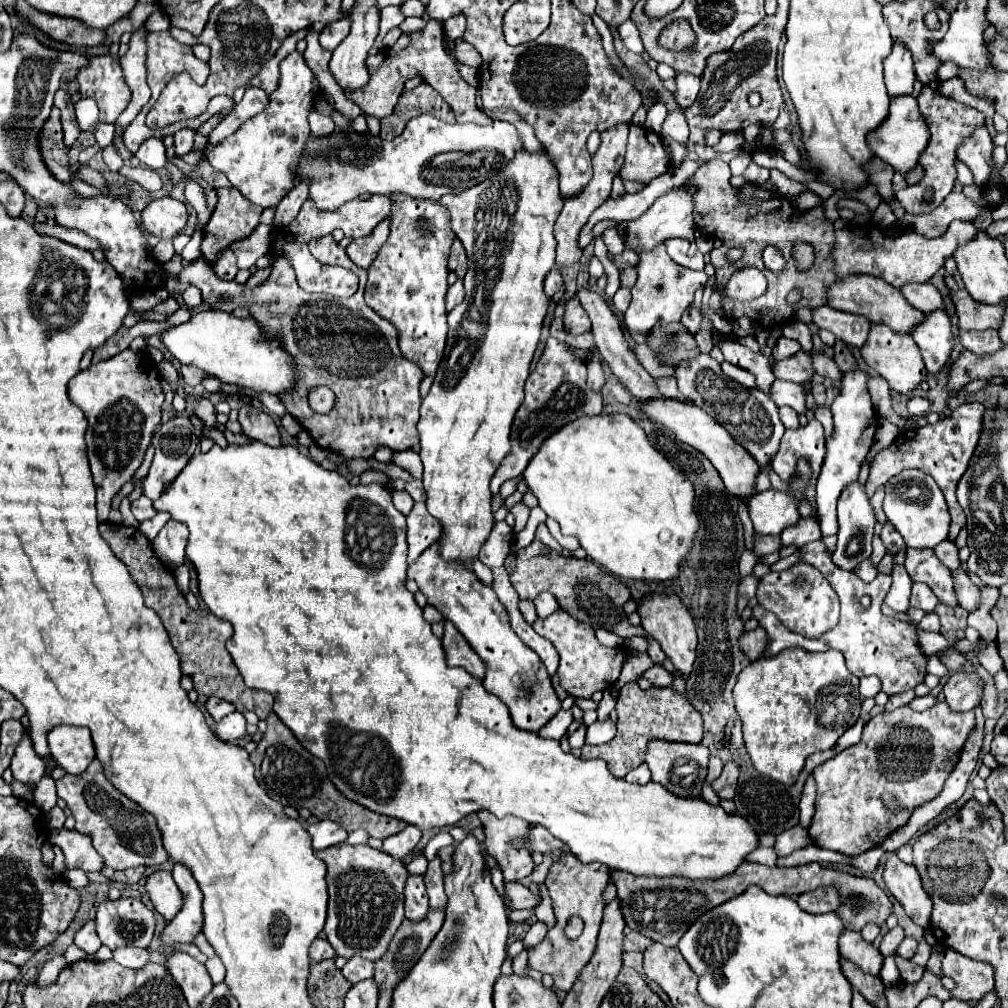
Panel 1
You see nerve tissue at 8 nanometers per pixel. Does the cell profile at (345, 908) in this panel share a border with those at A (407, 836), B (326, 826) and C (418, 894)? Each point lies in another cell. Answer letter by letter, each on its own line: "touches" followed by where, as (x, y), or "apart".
A: touches (390, 855)
B: touches (329, 846)
C: touches (404, 896)

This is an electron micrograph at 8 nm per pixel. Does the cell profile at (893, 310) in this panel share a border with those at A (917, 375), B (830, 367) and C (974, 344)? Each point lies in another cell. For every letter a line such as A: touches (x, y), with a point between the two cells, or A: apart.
A: touches (890, 327)
B: apart
C: apart

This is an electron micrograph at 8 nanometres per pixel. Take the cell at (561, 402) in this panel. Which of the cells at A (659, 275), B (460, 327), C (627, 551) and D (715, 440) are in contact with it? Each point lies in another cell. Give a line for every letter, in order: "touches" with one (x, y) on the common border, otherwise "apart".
A: apart
B: touches (509, 435)
C: touches (554, 433)
D: apart

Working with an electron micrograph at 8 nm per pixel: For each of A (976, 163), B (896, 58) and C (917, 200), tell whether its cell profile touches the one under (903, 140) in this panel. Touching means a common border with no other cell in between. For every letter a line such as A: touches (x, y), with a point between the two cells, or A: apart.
A: apart
B: touches (900, 94)
C: touches (927, 128)

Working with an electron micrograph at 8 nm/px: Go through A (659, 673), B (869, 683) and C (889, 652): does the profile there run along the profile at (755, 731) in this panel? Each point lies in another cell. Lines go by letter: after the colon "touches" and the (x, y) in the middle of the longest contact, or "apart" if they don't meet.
A: apart
B: touches (859, 689)
C: touches (819, 651)

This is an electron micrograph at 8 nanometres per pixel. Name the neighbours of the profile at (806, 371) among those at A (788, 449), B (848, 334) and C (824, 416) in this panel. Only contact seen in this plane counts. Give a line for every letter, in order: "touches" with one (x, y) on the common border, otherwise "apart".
A: apart
B: apart
C: apart

